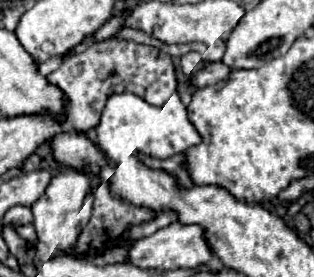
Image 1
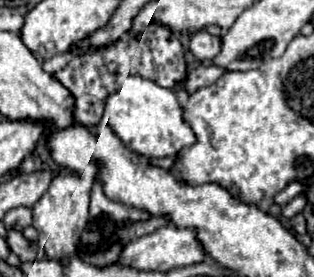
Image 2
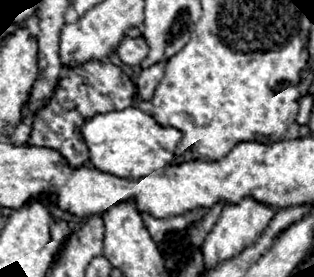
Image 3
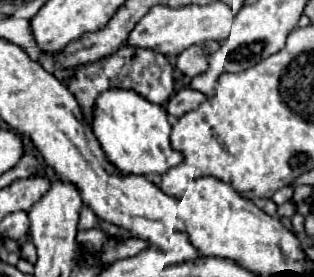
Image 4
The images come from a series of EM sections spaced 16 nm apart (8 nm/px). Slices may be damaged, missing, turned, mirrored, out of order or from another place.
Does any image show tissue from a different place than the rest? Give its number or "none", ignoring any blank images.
none

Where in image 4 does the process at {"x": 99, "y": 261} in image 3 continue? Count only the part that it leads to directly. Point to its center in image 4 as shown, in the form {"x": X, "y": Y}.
{"x": 16, "y": 226}

